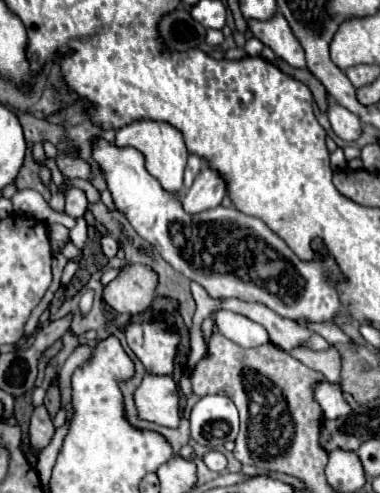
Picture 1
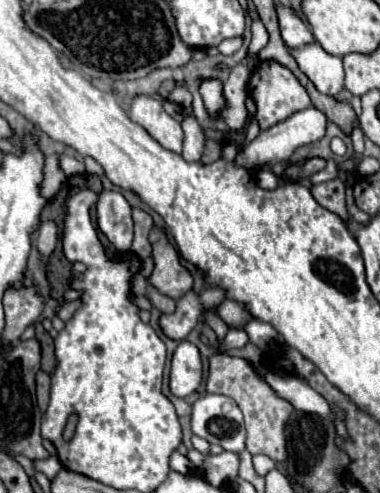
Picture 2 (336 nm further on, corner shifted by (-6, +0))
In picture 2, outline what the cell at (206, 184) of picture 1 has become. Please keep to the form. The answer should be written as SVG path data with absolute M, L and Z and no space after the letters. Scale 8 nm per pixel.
M307 108L307 110L301 110L293 116L289 116L287 120L275 124L273 128L269 130L263 130L253 142L249 142L235 158L235 162L243 168L253 168L253 166L271 166L275 162L281 162L281 160L287 160L295 148L303 146L303 144L311 144L319 138L323 138L325 134L325 126L327 126L327 116L317 110L317 108Z

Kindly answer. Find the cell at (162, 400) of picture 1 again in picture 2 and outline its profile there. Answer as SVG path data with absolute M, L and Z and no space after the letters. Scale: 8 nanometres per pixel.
M181 340L171 360L171 376L169 376L171 392L179 398L185 398L199 388L201 378L203 364L199 348L189 340Z

